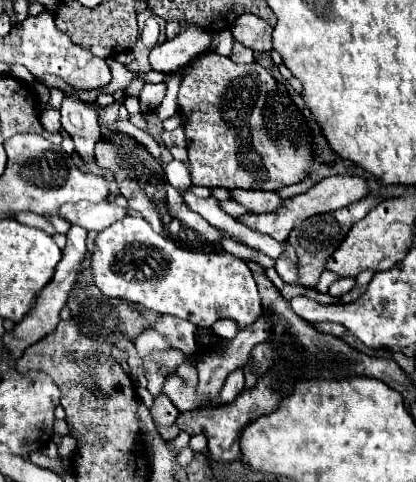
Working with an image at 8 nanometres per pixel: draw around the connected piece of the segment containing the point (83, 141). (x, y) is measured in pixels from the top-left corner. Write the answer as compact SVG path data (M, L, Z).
M66 96L60 110L62 110L62 128L72 136L76 152L84 158L84 162L92 162L94 148L102 140L96 108L88 106L80 98Z

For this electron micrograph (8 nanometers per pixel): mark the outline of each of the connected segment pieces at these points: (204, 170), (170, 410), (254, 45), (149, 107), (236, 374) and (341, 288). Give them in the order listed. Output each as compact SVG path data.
M204 52L200 54L196 60L192 60L190 64L190 72L182 78L182 84L180 84L180 92L178 92L178 106L180 106L180 112L182 112L182 118L184 118L184 128L186 128L186 142L188 142L188 160L190 160L190 168L192 168L192 184L196 186L210 186L210 188L216 188L216 186L224 186L228 190L234 190L234 188L242 188L242 190L280 190L282 186L290 186L290 184L298 184L302 182L314 168L314 162L316 162L316 154L314 154L314 142L312 142L312 130L306 122L306 118L302 116L302 112L298 110L298 106L294 104L294 100L290 98L288 94L288 88L284 84L278 84L274 80L274 76L262 68L258 62L252 62L252 64L234 64L230 58L226 56L220 56L216 52Z
M160 394L160 396L156 396L156 400L154 400L154 406L152 406L152 418L154 418L154 422L156 424L162 424L162 426L170 426L170 424L174 424L174 420L178 418L178 408L174 408L174 404L172 404L172 400L168 398L168 396L164 396L164 394Z
M242 14L236 18L232 26L232 36L246 48L254 52L270 52L272 50L272 26L266 24L260 16Z
M164 83L144 84L144 88L142 88L142 92L140 92L140 112L142 112L142 114L152 112L152 110L164 100L164 92L166 92Z
M238 368L238 370L234 370L230 376L228 376L228 380L226 380L226 384L224 384L224 388L222 388L222 402L232 402L240 392L244 390L244 368Z
M340 278L340 280L336 280L336 282L330 286L328 294L330 294L330 296L336 296L336 298L340 298L342 294L350 292L350 290L354 288L354 284L356 284L356 278Z

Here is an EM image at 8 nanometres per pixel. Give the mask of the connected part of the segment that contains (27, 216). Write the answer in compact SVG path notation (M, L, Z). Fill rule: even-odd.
M16 212L16 214L10 214L10 218L18 220L20 224L26 224L26 226L32 226L32 228L40 228L40 230L44 230L44 232L50 234L50 236L56 232L54 226L52 226L52 222L50 222L46 216L42 216L42 214L34 214L34 212Z

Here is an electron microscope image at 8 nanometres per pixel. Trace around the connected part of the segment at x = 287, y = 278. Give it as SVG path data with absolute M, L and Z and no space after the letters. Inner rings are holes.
M286 244L286 254L276 260L276 272L286 284L298 284L298 260L290 244Z

